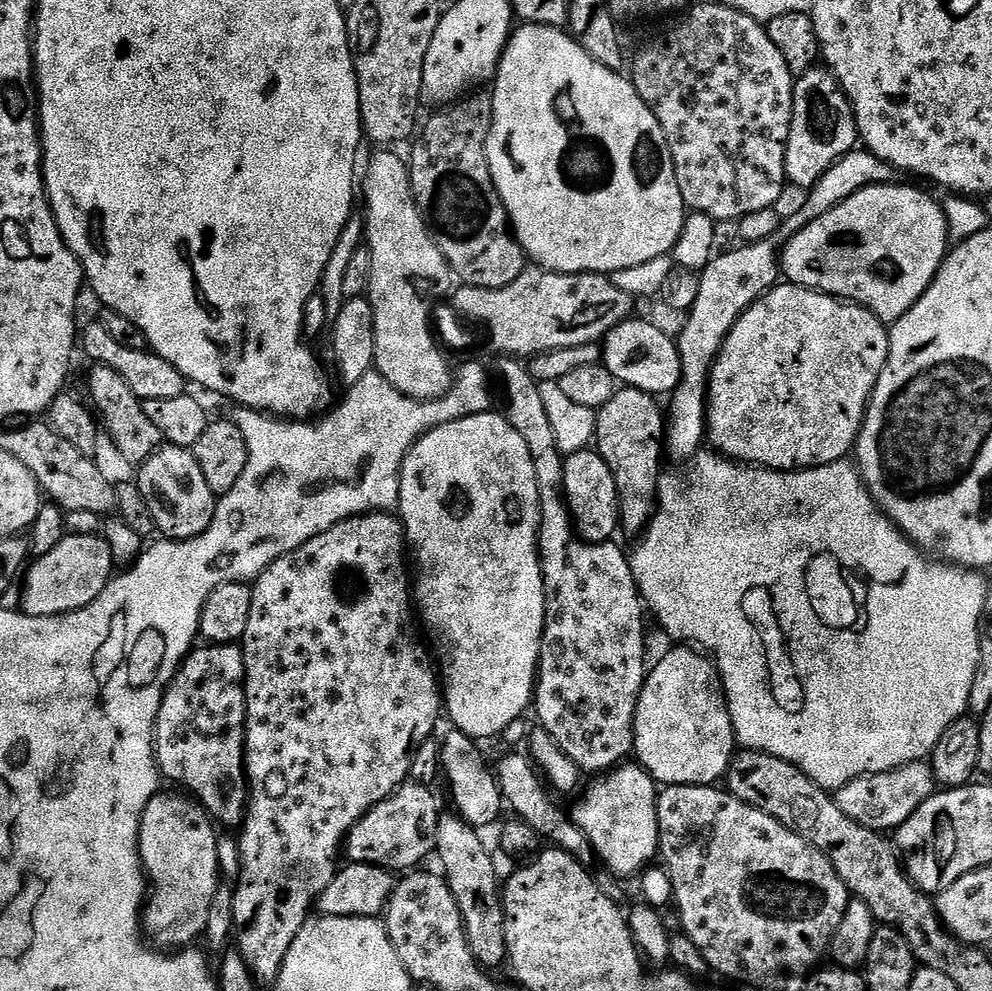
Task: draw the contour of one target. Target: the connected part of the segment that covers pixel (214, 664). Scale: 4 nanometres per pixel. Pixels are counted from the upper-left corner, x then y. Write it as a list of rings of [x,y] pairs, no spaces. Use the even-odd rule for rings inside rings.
[[[236,644],[203,647],[197,647],[188,653],[164,692],[164,702],[156,719],[156,765],[165,781],[173,780],[174,783],[181,784],[185,793],[191,794],[203,804],[217,825],[225,824],[226,827],[236,830],[243,825],[244,818],[248,815],[250,797],[244,766],[248,721],[244,697],[244,650]]]

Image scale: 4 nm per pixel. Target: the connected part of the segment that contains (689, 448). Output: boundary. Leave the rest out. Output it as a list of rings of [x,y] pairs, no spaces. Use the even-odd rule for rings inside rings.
[[[855,148],[851,152],[848,152],[838,162],[834,164],[819,179],[807,196],[805,205],[801,210],[798,210],[793,217],[781,220],[781,224],[777,231],[770,236],[769,239],[763,240],[756,244],[741,245],[740,248],[726,252],[719,256],[712,257],[707,265],[699,273],[699,288],[696,302],[687,314],[685,315],[686,322],[680,332],[680,336],[677,335],[677,348],[679,350],[680,360],[680,382],[675,390],[670,394],[668,402],[670,402],[669,408],[666,408],[666,421],[665,421],[665,453],[671,460],[684,460],[687,461],[696,456],[706,440],[707,435],[707,391],[708,391],[708,379],[712,373],[712,367],[716,363],[717,354],[721,352],[721,346],[725,342],[725,338],[728,337],[730,330],[737,322],[737,318],[741,316],[758,297],[764,295],[775,287],[779,281],[781,271],[779,264],[779,255],[784,247],[788,244],[789,239],[798,234],[798,231],[805,229],[810,222],[816,221],[826,214],[834,206],[840,205],[846,198],[852,197],[858,190],[866,188],[870,185],[891,184],[897,179],[897,171],[892,165],[882,162],[876,155],[869,152],[864,148]]]

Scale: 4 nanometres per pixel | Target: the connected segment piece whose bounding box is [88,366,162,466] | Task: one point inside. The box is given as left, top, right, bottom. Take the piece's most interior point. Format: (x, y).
(136, 439)

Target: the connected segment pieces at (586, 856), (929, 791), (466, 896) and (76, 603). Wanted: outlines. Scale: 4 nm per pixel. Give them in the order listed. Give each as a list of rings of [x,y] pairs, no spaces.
[[[512,752],[509,756],[502,757],[500,765],[495,765],[494,773],[500,786],[503,803],[509,809],[512,807],[516,811],[513,813],[519,819],[525,820],[530,826],[534,826],[534,830],[549,845],[559,848],[562,852],[569,852],[585,866],[593,863],[592,843],[586,838],[586,834],[582,834],[579,826],[573,823],[571,817],[565,811],[563,813],[548,797],[549,789],[546,787],[545,781],[540,776],[541,781],[536,777],[536,774],[538,775],[537,765],[524,752],[523,754]]]
[[[916,760],[913,764],[898,766],[889,772],[879,772],[873,776],[859,776],[846,786],[835,789],[834,799],[838,810],[846,814],[846,818],[854,818],[862,826],[881,834],[891,833],[900,828],[926,798],[930,798],[938,790],[932,773],[931,763]]]
[[[441,811],[438,822],[435,859],[440,859],[442,875],[448,889],[458,902],[458,910],[464,919],[464,929],[474,958],[485,970],[496,970],[508,958],[508,947],[504,937],[504,901],[502,899],[502,876],[496,873],[496,864],[480,841],[481,834],[455,811]]]
[[[65,535],[54,550],[45,556],[36,556],[27,565],[28,577],[24,580],[23,611],[30,616],[64,616],[90,606],[114,575],[114,563],[110,546],[103,535]]]

